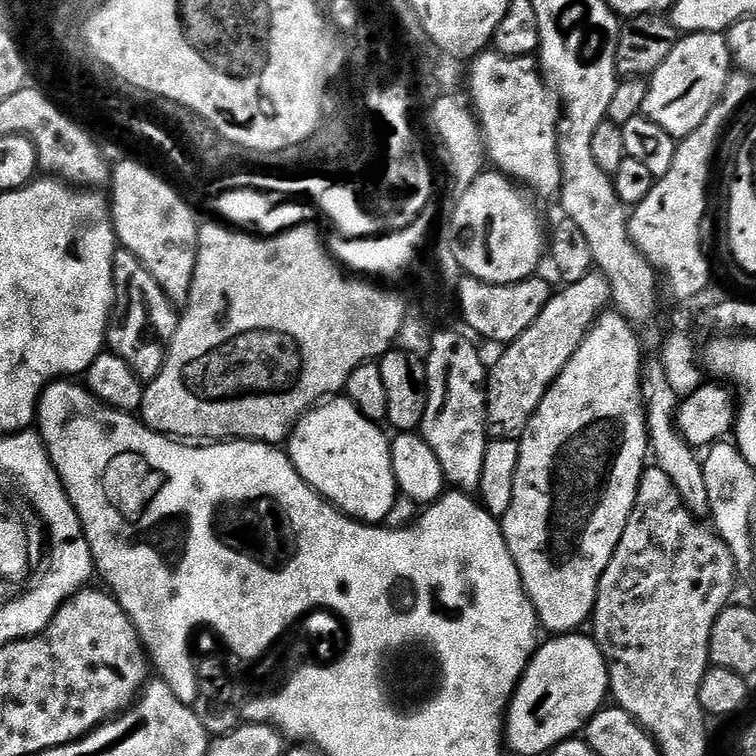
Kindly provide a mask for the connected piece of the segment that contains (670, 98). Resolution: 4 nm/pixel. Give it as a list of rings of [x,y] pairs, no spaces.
[[[693,32],[681,35],[670,50],[666,62],[662,62],[662,66],[658,66],[658,70],[652,73],[648,80],[648,93],[643,115],[647,116],[649,120],[658,122],[658,126],[662,126],[662,130],[666,130],[666,134],[671,136],[683,138],[694,134],[694,130],[698,130],[698,126],[702,126],[702,122],[706,122],[706,114],[710,114],[710,110],[714,110],[714,106],[719,102],[733,68],[728,41],[721,33]]]

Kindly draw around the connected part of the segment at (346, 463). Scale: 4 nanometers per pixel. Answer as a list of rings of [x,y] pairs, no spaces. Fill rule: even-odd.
[[[328,398],[309,408],[305,416],[300,417],[292,428],[292,434],[286,441],[288,457],[298,470],[298,474],[313,490],[319,492],[334,508],[339,508],[346,516],[365,524],[380,526],[394,506],[398,489],[394,478],[394,466],[390,462],[392,445],[389,437],[379,423],[368,420],[347,398]]]

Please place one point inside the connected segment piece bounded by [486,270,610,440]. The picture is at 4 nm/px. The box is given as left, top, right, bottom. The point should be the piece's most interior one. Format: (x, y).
(515, 386)

